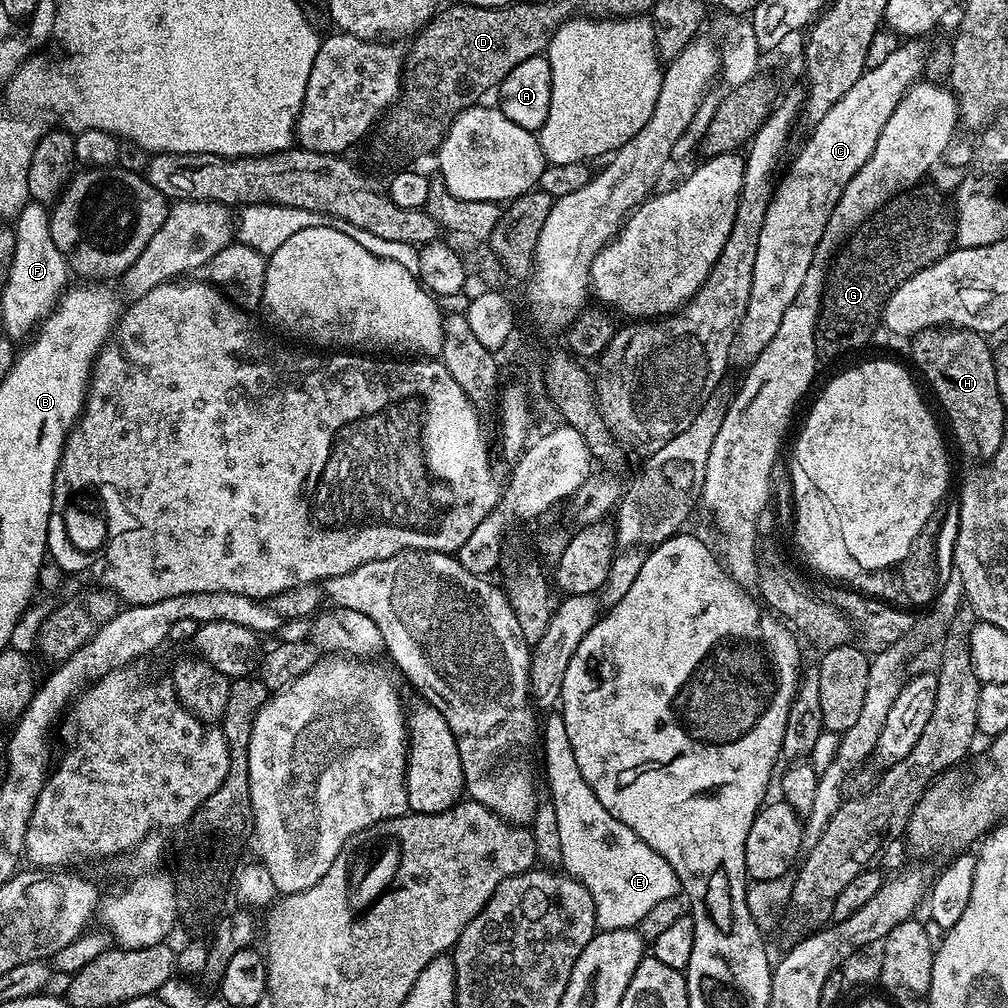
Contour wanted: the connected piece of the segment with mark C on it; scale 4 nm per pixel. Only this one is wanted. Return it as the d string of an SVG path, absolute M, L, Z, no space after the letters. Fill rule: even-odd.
M901 43L881 65L865 70L858 82L830 106L830 111L811 125L808 141L789 166L788 173L781 180L779 177L766 210L766 222L762 222L762 234L758 234L750 298L732 339L733 365L753 364L758 354L770 346L770 338L778 334L786 309L798 298L798 290L802 290L802 282L806 282L806 274L814 266L816 247L820 239L825 239L830 214L838 198L842 198L842 190L846 190L850 178L874 154L878 134L882 134L882 126L894 114L894 106L902 100L904 91L921 79L925 57L912 44L915 43Z

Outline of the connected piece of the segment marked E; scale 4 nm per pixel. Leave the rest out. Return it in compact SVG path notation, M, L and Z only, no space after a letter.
M556 714L548 721L543 721L542 734L544 730L544 772L548 775L547 791L550 793L553 804L554 813L558 818L558 833L561 843L560 864L563 871L567 875L574 877L578 882L582 882L582 886L586 886L586 890L590 890L590 898L594 898L594 910L596 911L596 926L600 930L618 930L619 928L636 928L642 918L646 918L646 914L650 914L650 906L658 906L658 902L663 902L665 898L677 895L681 891L680 880L674 874L674 870L670 866L670 862L666 862L666 858L662 858L662 854L658 854L654 850L650 850L650 846L646 846L646 842L642 842L634 834L634 830L630 830L630 826L626 826L622 822L618 822L618 818L614 818L602 806L602 802L598 802L598 798L594 794L594 790L590 790L590 786L586 782L586 778L582 778L582 770L578 770L578 762L574 759L574 746L570 746L570 738L566 734L566 722L563 715Z

